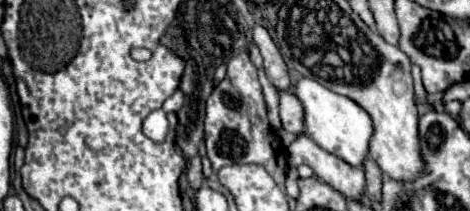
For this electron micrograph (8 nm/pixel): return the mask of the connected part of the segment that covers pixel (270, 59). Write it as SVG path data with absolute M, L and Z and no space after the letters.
M255 25L251 29L251 35L253 35L253 43L259 47L263 59L265 59L265 75L269 77L269 81L277 87L277 89L283 89L287 91L291 87L291 77L289 77L289 71L287 71L287 65L277 49L277 45L273 43L271 35L267 33L265 27L259 27Z

